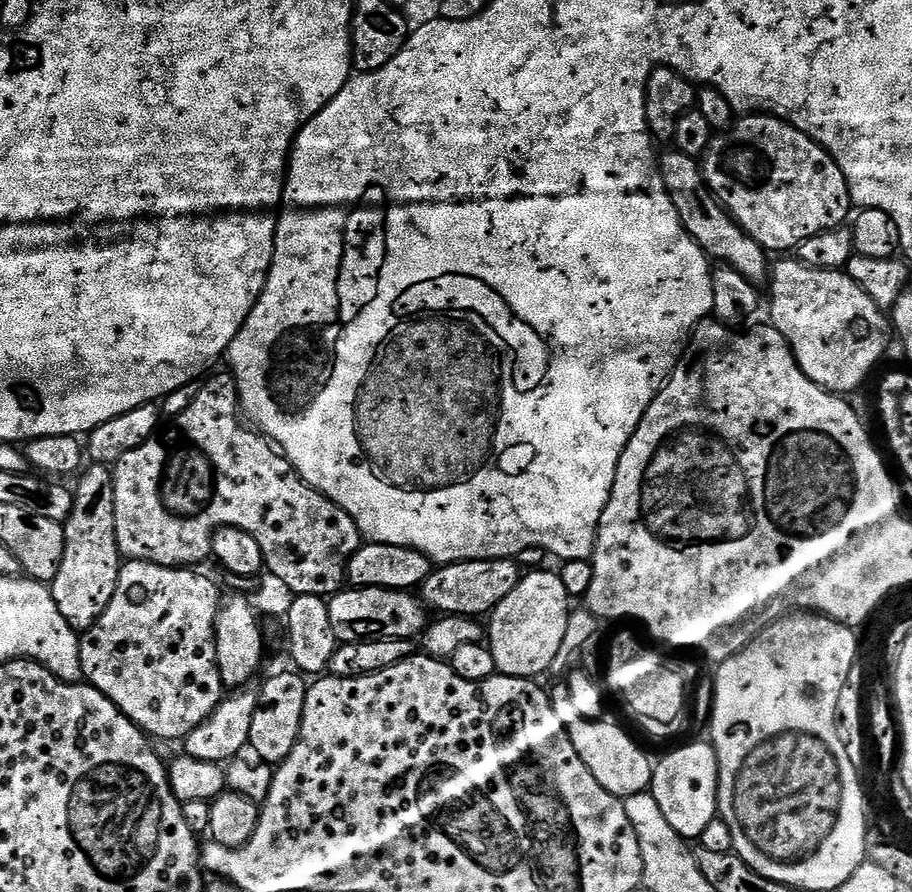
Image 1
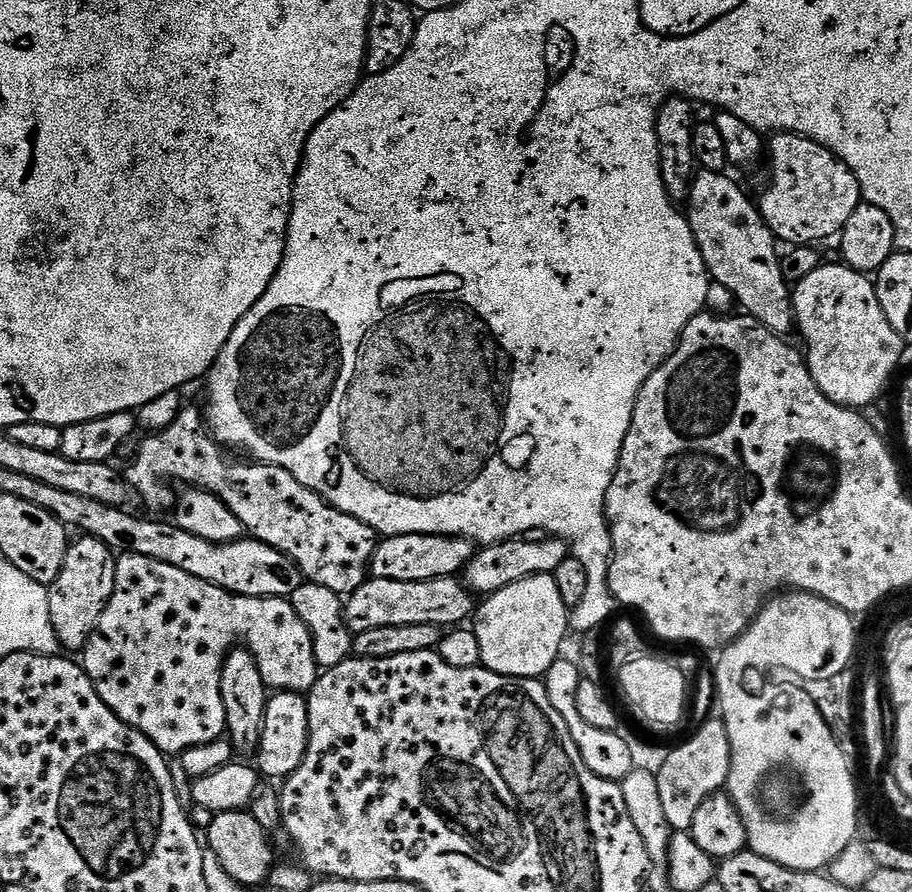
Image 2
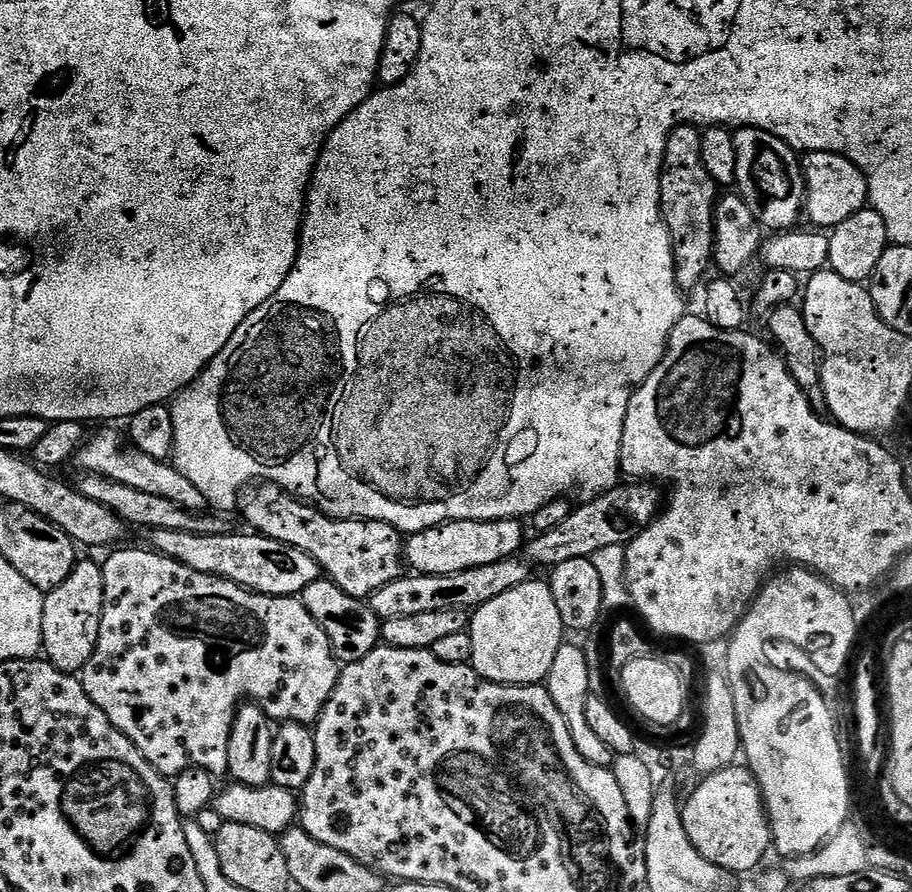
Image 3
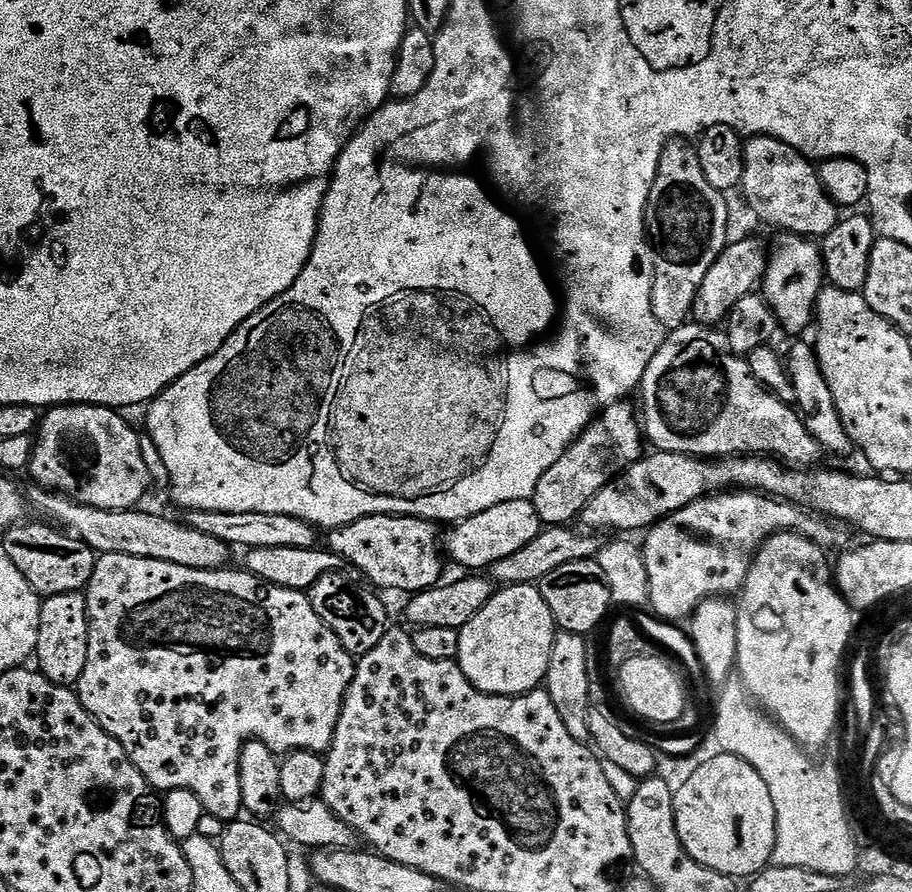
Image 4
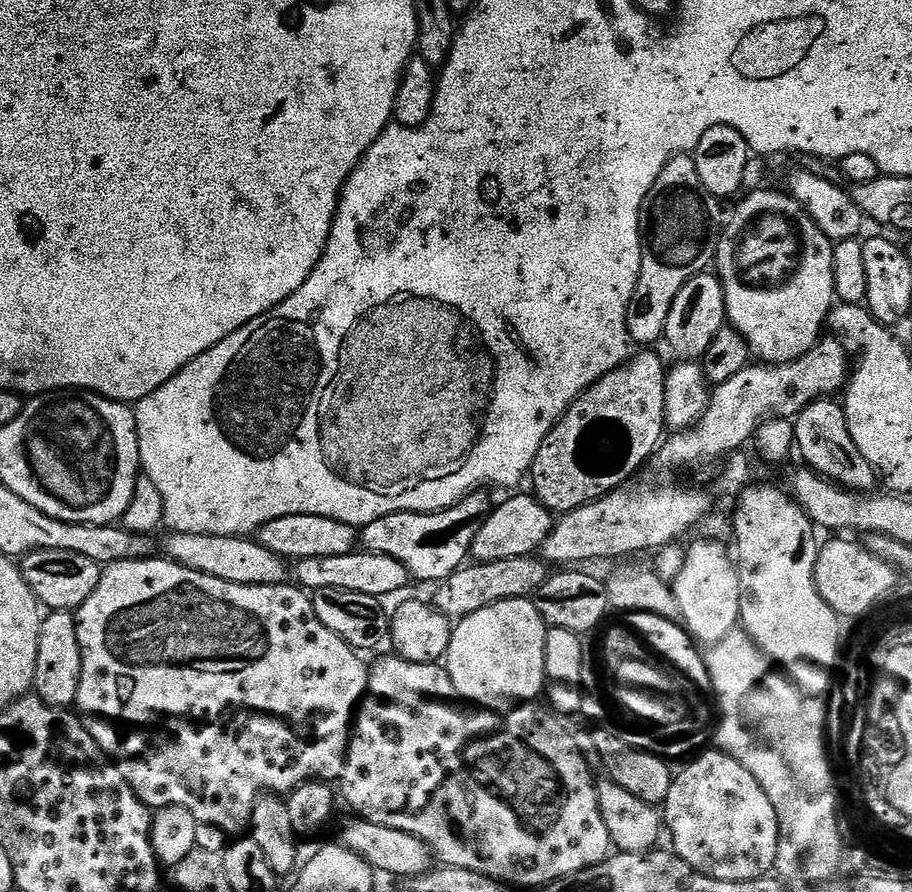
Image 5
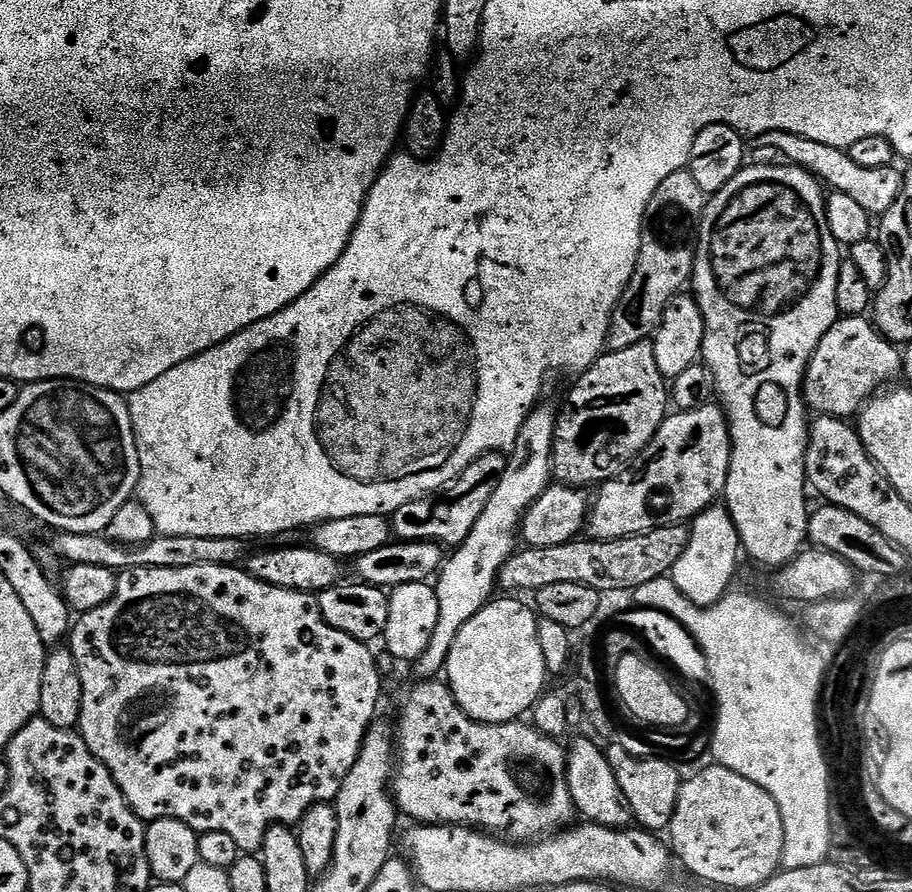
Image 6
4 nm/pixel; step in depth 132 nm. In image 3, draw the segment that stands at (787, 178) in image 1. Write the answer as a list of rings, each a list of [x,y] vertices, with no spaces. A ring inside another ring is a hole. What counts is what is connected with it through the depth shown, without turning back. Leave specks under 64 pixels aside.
[[[805,152],[802,156],[804,165],[804,212],[809,225],[820,230],[837,228],[850,214],[858,214],[868,204],[868,183],[850,162],[847,156],[833,152]]]

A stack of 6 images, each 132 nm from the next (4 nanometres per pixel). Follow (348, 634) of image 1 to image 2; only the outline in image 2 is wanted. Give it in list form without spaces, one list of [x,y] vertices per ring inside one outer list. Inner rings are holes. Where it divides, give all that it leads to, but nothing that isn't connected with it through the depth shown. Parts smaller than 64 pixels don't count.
[[[443,576],[422,582],[394,582],[369,578],[344,606],[344,621],[353,634],[366,630],[378,630],[382,626],[438,626],[448,630],[460,626],[475,613],[478,604],[463,579]]]

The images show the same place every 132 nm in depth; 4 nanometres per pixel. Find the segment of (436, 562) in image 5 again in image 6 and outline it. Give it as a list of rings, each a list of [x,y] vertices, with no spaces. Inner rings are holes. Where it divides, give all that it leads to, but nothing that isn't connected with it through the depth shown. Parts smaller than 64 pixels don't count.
[[[491,452],[470,462],[470,466],[466,466],[466,470],[451,487],[436,498],[441,498],[441,500],[436,500],[433,504],[428,498],[412,500],[406,506],[391,513],[390,523],[393,537],[400,542],[421,540],[441,546],[449,546],[448,544],[458,546],[466,542],[470,530],[474,530],[474,522],[478,522],[482,510],[486,510],[486,502],[490,502],[490,494],[494,494],[498,482],[502,482],[502,474],[507,465],[507,459],[498,452]]]

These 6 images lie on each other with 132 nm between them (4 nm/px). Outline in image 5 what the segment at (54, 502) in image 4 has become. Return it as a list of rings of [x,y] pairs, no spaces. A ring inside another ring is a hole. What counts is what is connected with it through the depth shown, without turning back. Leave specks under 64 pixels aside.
[[[169,531],[167,535],[164,544],[162,540],[163,555],[190,570],[198,570],[202,574],[210,574],[214,578],[239,584],[289,583],[289,561],[276,554],[274,550],[266,550],[266,546],[262,546],[259,539],[248,536],[211,536],[174,531]]]

